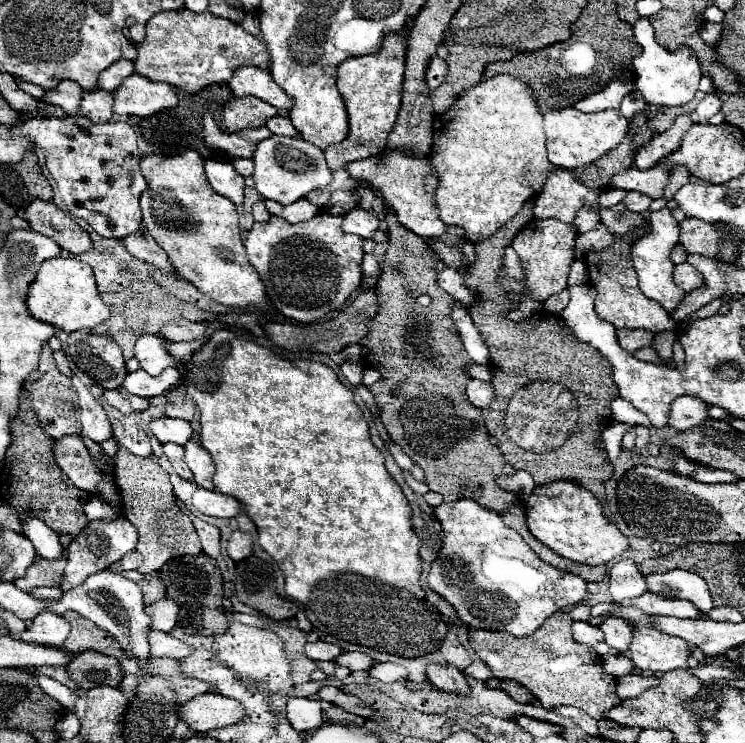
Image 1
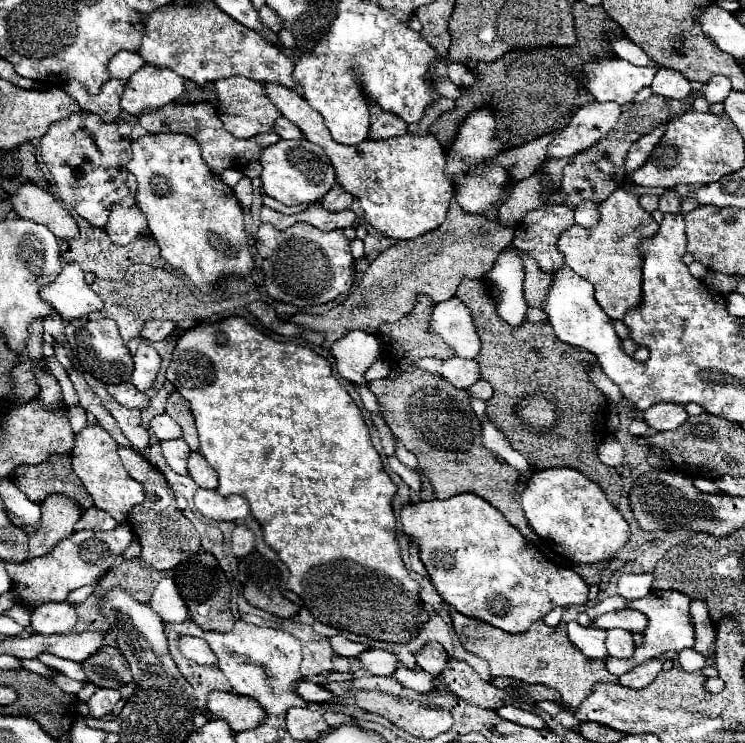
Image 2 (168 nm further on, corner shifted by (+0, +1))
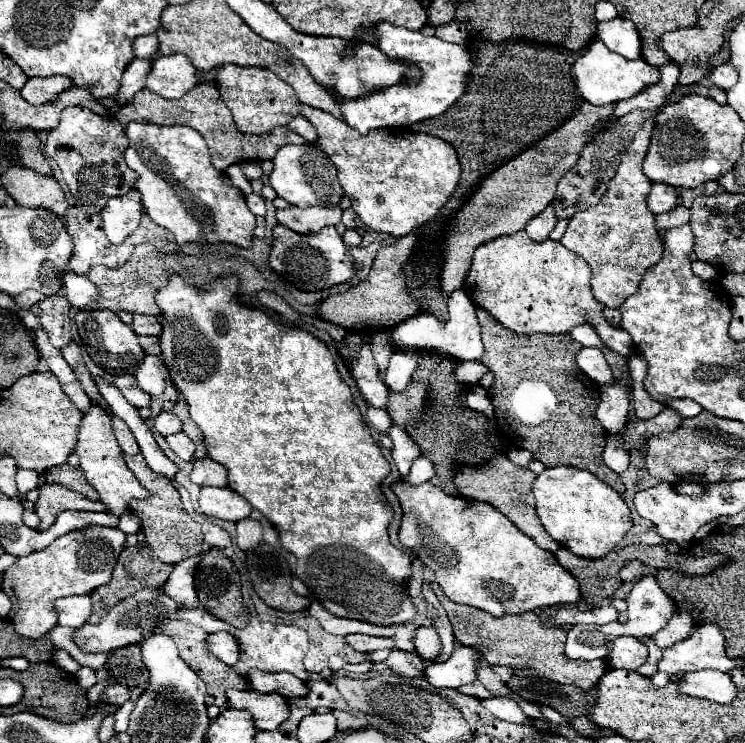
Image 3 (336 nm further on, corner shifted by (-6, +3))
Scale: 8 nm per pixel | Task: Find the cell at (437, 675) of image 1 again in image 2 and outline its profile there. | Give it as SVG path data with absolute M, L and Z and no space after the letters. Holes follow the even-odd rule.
M426 643L416 655L416 663L424 671L428 671L430 675L440 677L446 663L448 663L448 657L446 657L446 651L444 651L444 647L440 643Z

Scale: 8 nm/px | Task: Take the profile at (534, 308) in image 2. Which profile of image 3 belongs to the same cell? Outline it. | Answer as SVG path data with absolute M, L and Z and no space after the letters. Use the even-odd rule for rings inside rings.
M518 231L514 235L498 237L486 245L480 245L474 251L474 261L472 261L464 291L468 293L468 297L474 303L478 303L482 309L486 309L490 315L494 315L494 319L500 321L510 331L516 331L522 335L526 335L526 333L568 333L574 325L586 321L596 327L600 339L612 351L616 351L624 357L632 355L632 351L634 351L632 337L624 329L618 329L618 327L612 327L610 323L606 323L606 319L602 315L604 307L594 299L594 295L590 291L590 265L586 265L576 253L566 249L560 241L548 239L544 243L536 243L524 231Z

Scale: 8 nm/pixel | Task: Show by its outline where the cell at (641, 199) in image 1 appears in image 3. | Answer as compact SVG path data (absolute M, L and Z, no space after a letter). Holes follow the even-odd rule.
M652 183L652 191L648 195L648 207L654 215L666 213L678 205L676 197L678 197L676 187L670 187L664 183Z

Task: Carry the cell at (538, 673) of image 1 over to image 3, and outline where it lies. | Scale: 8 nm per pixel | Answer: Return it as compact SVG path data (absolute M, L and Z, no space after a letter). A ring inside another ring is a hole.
M432 581L432 589L438 595L452 627L454 627L454 637L468 647L476 647L482 657L490 665L506 665L512 669L516 677L546 677L554 683L562 685L574 685L580 691L590 691L596 681L608 671L608 665L604 659L596 661L584 661L584 659L570 659L564 653L566 645L566 631L558 627L546 627L536 613L526 613L524 617L492 617L484 613L482 609L458 605L450 601L444 591Z

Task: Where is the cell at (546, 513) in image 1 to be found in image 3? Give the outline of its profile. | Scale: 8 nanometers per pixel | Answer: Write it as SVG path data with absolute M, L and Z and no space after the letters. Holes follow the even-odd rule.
M564 465L548 467L536 477L532 493L538 519L548 535L578 557L600 559L608 555L632 527L630 509L624 499L590 471Z

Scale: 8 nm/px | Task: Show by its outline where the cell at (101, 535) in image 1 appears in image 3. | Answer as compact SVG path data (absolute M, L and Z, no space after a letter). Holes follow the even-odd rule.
M90 525L58 537L38 553L18 557L16 563L6 571L2 583L2 591L12 601L8 621L24 637L40 639L46 635L54 625L58 625L54 601L58 597L88 595L96 587L106 585L112 577L112 569L120 551L124 549L124 543L126 535L120 529Z

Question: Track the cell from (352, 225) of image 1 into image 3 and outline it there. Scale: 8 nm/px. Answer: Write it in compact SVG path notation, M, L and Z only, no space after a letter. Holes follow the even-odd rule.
M288 207L276 209L276 219L280 225L286 225L298 233L316 233L326 225L338 225L342 221L342 209L336 207Z

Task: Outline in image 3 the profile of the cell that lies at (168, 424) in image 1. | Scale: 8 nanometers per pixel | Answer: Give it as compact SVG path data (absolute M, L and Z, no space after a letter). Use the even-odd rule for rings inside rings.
M162 411L162 413L156 417L154 427L156 427L156 431L158 431L160 435L164 435L164 437L182 431L182 425L180 425L178 417L176 417L174 413L166 413L166 411Z

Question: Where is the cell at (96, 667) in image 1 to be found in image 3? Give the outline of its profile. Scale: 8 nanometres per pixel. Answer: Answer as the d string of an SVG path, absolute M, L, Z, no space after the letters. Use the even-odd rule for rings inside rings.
M128 645L110 651L104 669L114 683L122 683L126 687L148 685L148 671L144 669L142 653L138 645Z

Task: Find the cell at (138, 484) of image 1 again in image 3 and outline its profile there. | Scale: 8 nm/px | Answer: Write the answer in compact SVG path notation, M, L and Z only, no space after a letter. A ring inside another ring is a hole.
M140 453L134 455L134 457L126 457L126 463L128 463L128 469L136 475L136 479L140 479L140 483L150 491L150 499L146 499L146 501L130 501L130 509L132 509L134 515L140 517L142 531L144 531L146 541L152 547L154 555L160 561L172 563L172 565L180 563L186 557L200 555L202 553L202 543L204 543L200 523L196 523L186 513L186 509L182 507L182 501L180 501L180 493L176 491L172 481L168 477L162 477L160 473L152 471L146 465L146 461L144 461L144 457Z

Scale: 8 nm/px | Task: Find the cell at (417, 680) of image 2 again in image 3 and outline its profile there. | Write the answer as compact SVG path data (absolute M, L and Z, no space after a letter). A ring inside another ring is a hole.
M460 647L452 653L452 657L444 663L430 663L424 669L424 679L432 687L460 687L472 683L476 679L480 655L474 647Z

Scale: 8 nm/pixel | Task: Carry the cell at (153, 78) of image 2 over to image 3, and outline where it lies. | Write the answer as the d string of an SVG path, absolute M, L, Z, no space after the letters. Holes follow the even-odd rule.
M158 55L146 77L146 89L164 99L180 99L198 83L198 71L184 55Z

